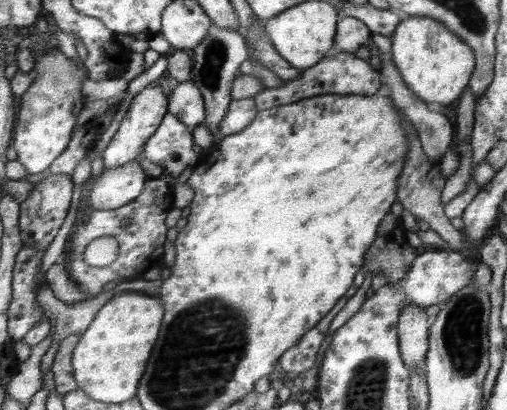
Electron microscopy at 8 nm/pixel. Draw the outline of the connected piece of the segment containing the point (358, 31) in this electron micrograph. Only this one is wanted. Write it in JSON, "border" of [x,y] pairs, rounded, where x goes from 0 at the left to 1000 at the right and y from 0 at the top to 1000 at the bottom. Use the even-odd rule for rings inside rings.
{"border":[[[682,39],[665,59],[661,110],[647,137],[665,132],[702,132],[714,107],[732,93],[732,76],[722,59],[698,41]]]}

